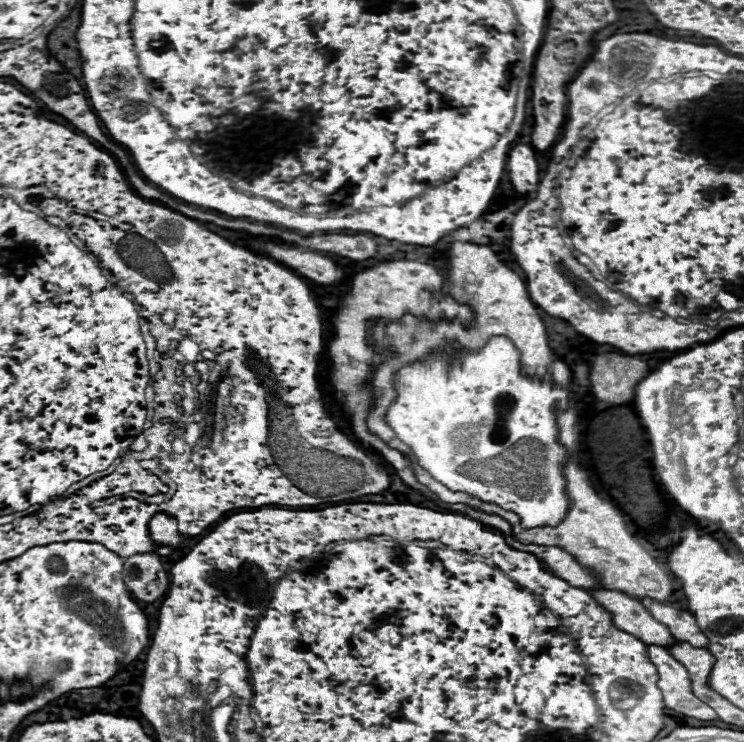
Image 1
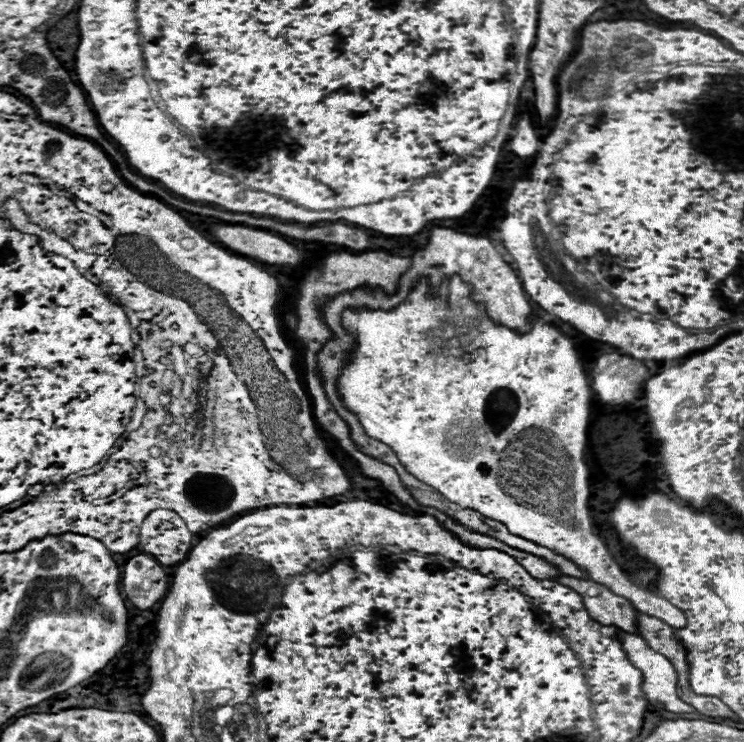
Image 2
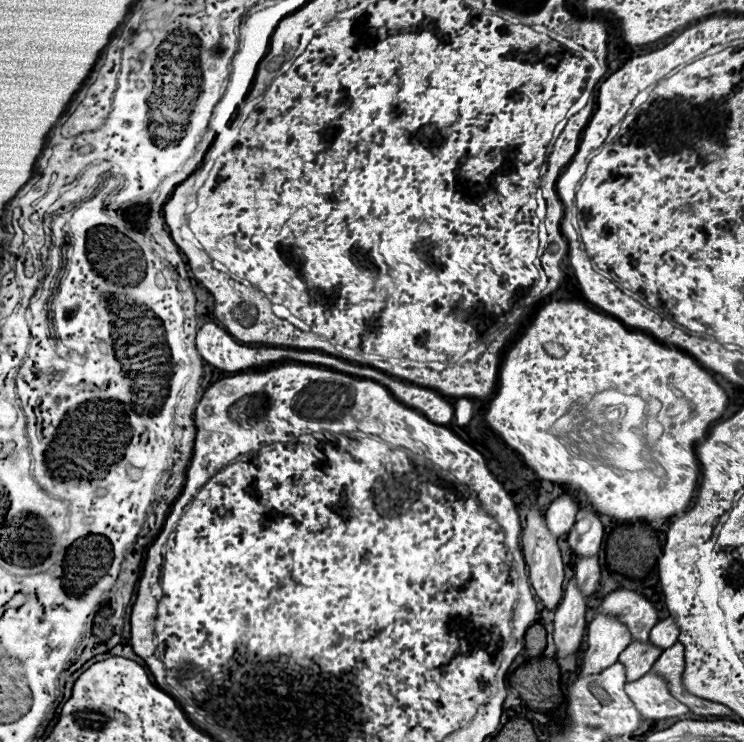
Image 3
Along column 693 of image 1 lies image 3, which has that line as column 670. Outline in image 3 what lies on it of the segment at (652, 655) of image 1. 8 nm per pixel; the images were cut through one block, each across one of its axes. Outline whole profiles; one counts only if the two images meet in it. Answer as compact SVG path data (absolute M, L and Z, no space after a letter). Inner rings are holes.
M648 672L642 678L628 682L626 694L632 698L632 702L646 720L676 718L690 712L688 706L684 706L670 694L666 680L654 672Z

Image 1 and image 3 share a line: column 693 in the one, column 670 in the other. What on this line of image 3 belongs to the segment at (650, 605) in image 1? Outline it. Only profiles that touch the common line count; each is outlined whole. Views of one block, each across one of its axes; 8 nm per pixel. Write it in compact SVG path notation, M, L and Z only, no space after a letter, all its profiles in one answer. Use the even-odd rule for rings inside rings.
M666 618L666 620L660 620L652 632L650 632L650 642L660 646L662 650L666 650L668 646L672 646L676 640L678 640L678 634L680 634L680 626L676 624L676 618Z

